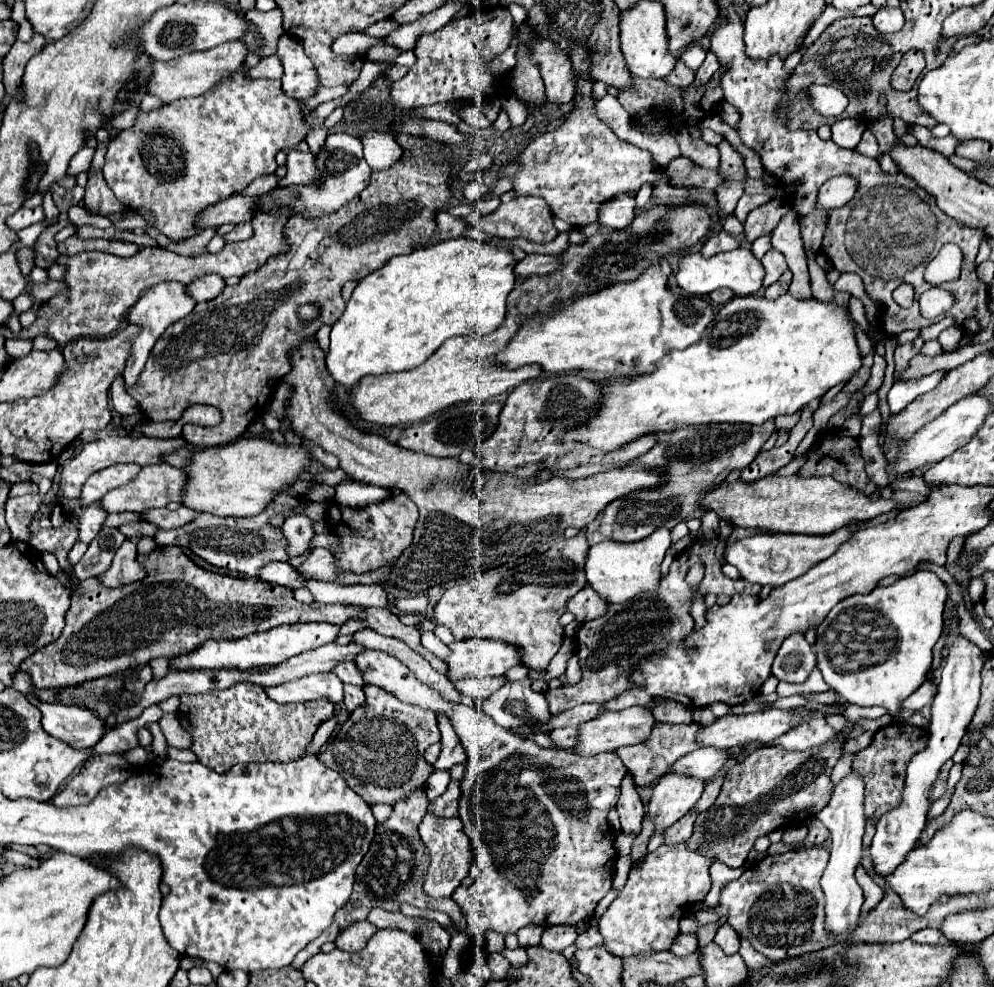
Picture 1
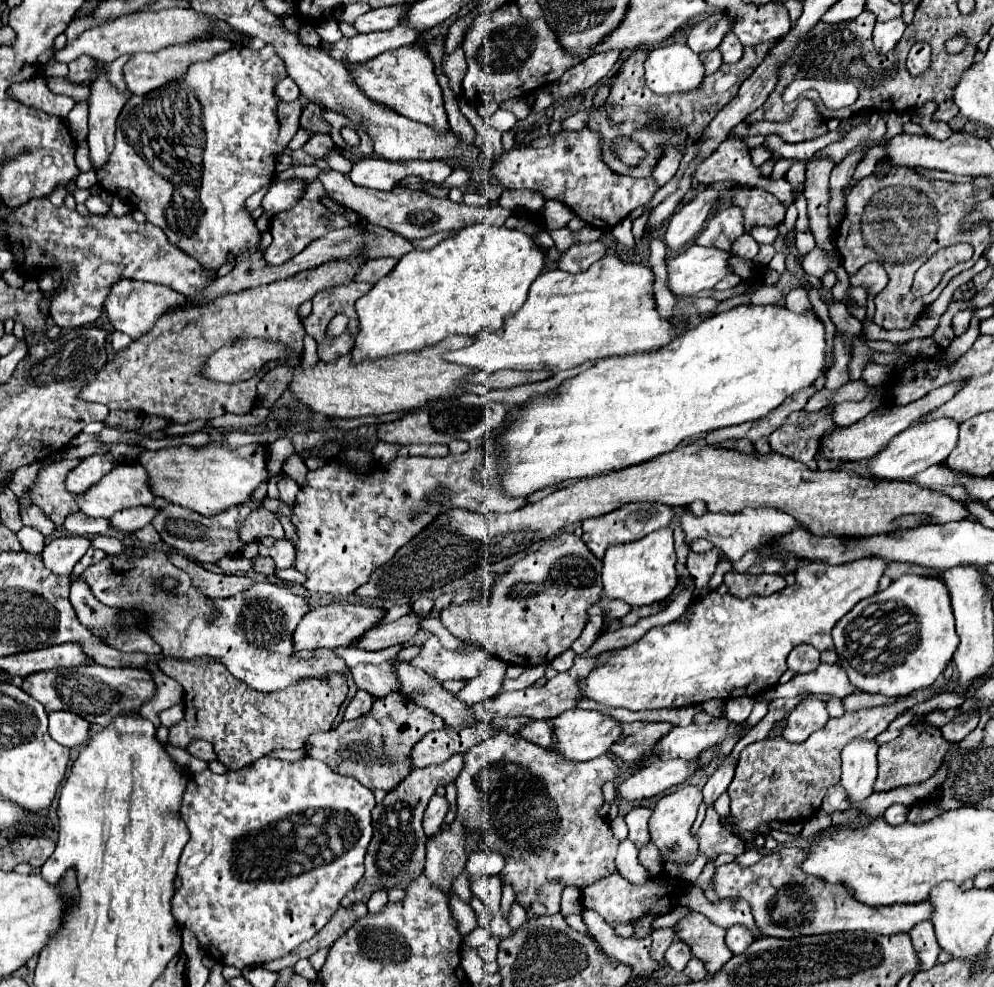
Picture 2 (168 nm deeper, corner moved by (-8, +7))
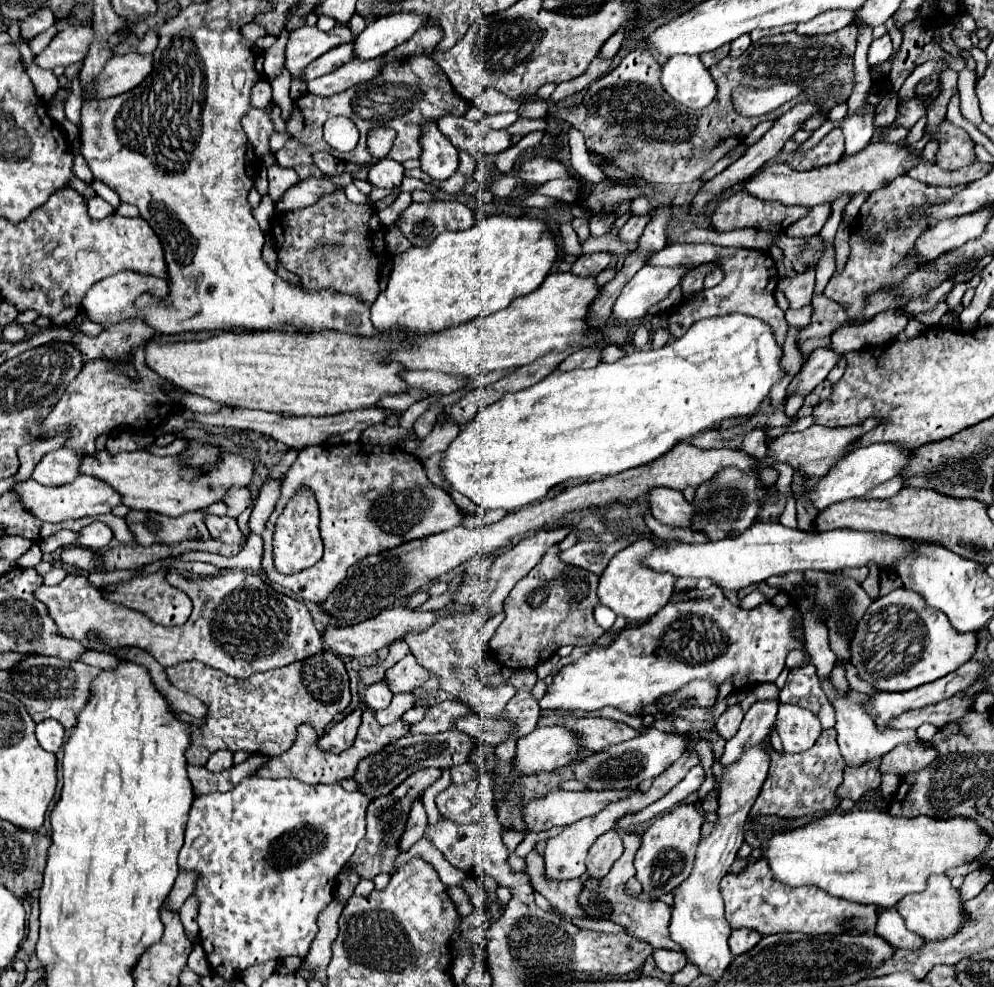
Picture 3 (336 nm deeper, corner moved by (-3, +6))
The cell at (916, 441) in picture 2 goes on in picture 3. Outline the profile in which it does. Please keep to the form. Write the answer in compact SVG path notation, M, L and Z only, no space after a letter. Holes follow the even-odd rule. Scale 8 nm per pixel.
M871 444L867 448L857 448L849 452L845 458L841 458L835 466L831 466L831 470L811 488L811 492L807 494L807 500L817 510L825 510L827 506L835 502L843 502L849 498L861 498L873 486L897 476L901 466L907 464L907 458L911 460L911 450L901 450L895 444Z

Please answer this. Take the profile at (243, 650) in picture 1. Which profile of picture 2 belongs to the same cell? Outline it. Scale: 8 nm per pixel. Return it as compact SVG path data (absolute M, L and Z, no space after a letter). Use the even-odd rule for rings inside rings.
M334 603L334 605L316 607L310 613L306 613L302 621L298 623L298 627L294 629L294 635L292 635L294 651L310 651L310 649L320 649L320 647L334 649L338 645L346 647L354 643L358 637L362 637L368 629L372 629L380 621L382 615L384 611L380 609L370 609L370 607L350 605L350 603Z

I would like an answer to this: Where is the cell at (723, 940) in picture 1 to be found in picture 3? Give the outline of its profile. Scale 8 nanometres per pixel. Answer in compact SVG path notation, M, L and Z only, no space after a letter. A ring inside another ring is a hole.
M733 930L731 932L731 938L729 938L729 948L733 952L733 956L739 956L739 954L745 954L747 950L751 950L763 936L757 932L757 930Z

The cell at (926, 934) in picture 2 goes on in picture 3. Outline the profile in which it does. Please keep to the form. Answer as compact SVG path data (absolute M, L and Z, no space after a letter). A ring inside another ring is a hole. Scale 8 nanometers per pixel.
M895 906L879 908L879 922L875 926L875 934L881 936L883 940L887 940L893 948L911 948L911 950L915 950L925 942L917 934L911 934L911 932L905 930L903 918L895 910Z

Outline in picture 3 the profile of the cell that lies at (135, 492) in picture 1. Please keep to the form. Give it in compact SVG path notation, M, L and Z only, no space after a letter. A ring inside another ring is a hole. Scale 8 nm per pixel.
M79 476L77 480L57 486L57 488L37 484L35 480L29 478L23 482L15 482L11 486L11 490L19 496L19 502L23 504L25 510L29 510L41 522L51 522L51 524L65 522L65 520L77 520L83 516L109 514L117 504L121 504L119 494L111 486L107 486L105 482L99 482L97 478L91 478L91 476Z

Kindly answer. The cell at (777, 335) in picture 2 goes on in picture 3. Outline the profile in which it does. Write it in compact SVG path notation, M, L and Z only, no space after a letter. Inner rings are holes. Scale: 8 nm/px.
M727 314L699 320L683 338L659 350L635 350L613 364L601 362L589 370L555 370L525 390L505 394L503 400L479 410L479 414L459 430L457 438L441 456L441 470L453 490L471 498L483 510L503 508L511 512L529 506L561 482L619 474L653 462L677 442L717 426L723 418L755 414L769 394L769 388L783 378L779 366L781 356L783 352L775 344L771 328L757 318Z

